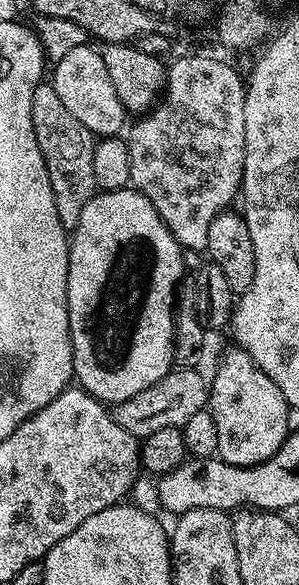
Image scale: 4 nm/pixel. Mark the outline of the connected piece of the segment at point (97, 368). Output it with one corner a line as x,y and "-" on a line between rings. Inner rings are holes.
118,188
112,192
96,191
90,202
81,210
81,218
73,229
73,235
69,240
69,274
67,275
67,305
69,306
69,330
71,331
71,349
73,350
73,373
78,387
88,392
90,396
107,406
114,406
133,398
135,394
141,394
143,390
149,390
165,374
170,372
175,358
175,310
177,307
177,289
180,287
183,276
184,249
179,247
173,234
161,222
157,210
153,210
153,202
145,198
134,188

